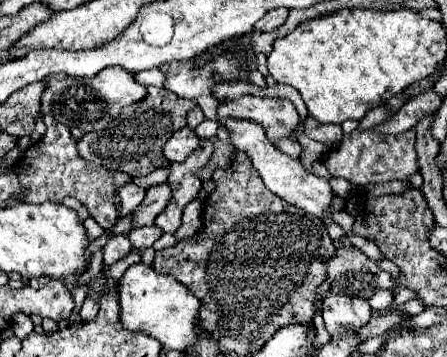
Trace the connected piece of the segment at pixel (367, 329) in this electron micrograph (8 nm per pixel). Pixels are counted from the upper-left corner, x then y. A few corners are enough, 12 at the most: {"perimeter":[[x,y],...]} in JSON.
{"perimeter":[[401,311],[371,317],[359,339],[385,335],[399,323]]}

